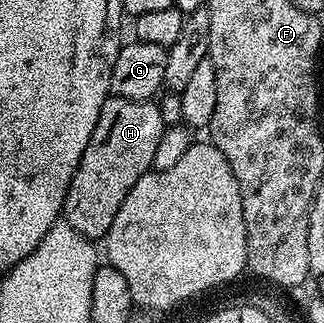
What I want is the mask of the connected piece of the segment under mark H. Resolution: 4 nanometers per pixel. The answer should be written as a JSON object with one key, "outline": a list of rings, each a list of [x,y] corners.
{"outline":[[[113,96],[107,98],[104,108],[100,108],[100,120],[96,120],[96,128],[92,128],[92,140],[88,140],[88,148],[84,148],[84,156],[68,184],[61,212],[64,221],[72,224],[72,228],[76,228],[76,232],[85,238],[105,239],[108,228],[112,228],[112,220],[116,220],[116,212],[120,212],[120,204],[124,204],[124,196],[128,196],[136,180],[140,180],[140,176],[144,176],[153,167],[156,144],[160,144],[160,136],[166,128],[157,101],[137,102]]]}

